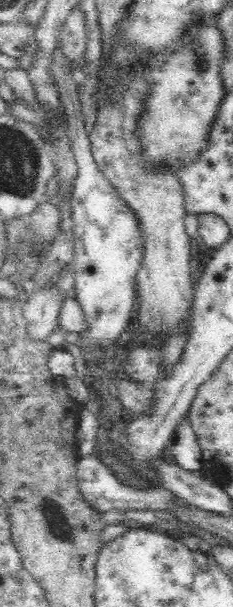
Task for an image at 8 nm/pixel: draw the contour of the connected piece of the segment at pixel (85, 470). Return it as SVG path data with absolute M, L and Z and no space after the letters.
M94 454L90 456L83 456L80 458L77 471L79 476L79 486L83 496L86 500L95 508L101 512L106 512L112 508L123 511L124 509L159 509L165 510L165 507L169 505L169 499L172 494L164 488L157 488L155 491L147 491L142 493L136 491L131 487L126 487L119 481L119 478L107 466L101 464L99 458Z

